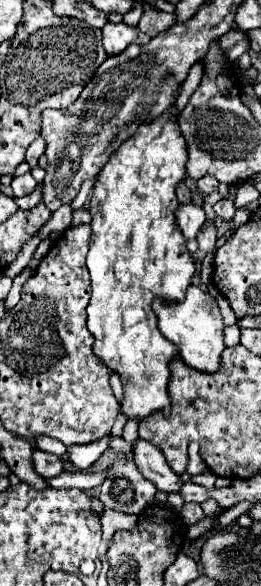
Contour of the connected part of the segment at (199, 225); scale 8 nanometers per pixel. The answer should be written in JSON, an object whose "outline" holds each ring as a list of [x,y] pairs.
{"outline":[[[180,204],[178,212],[176,212],[176,220],[178,220],[178,226],[180,226],[184,238],[194,240],[206,224],[206,214],[196,204]]]}

